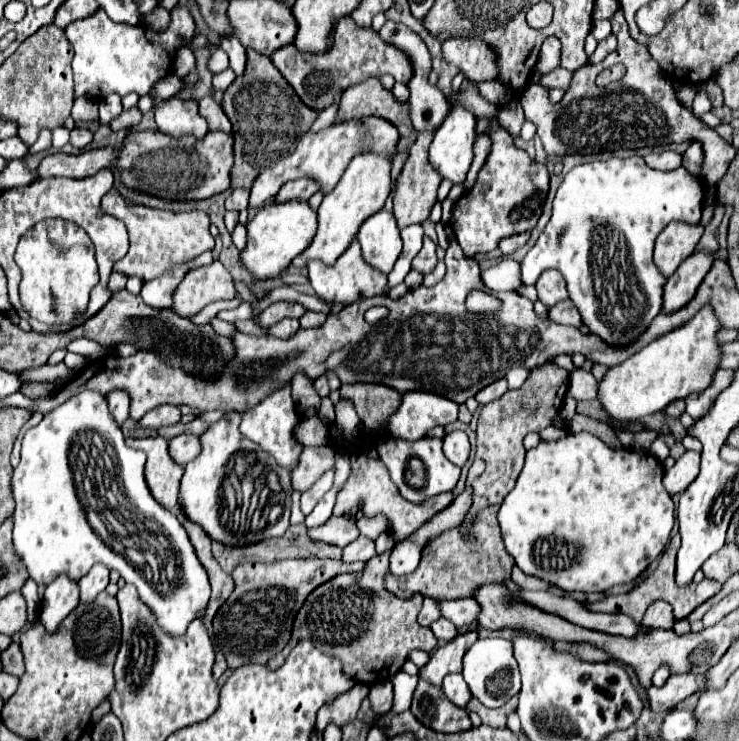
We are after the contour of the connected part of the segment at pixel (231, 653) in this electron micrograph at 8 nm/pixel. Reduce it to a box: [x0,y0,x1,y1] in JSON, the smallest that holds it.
[213,558,367,670]

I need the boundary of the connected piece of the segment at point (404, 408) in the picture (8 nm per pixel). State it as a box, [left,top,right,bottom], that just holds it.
[385,392,459,440]

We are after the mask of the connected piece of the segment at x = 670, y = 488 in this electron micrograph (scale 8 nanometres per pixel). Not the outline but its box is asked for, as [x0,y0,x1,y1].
[663,452,699,494]

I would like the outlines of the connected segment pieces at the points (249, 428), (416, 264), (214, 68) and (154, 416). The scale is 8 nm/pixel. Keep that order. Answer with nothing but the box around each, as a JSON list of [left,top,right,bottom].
[[241,386,303,470],[413,236,437,274],[207,50,229,74],[139,406,181,428]]

